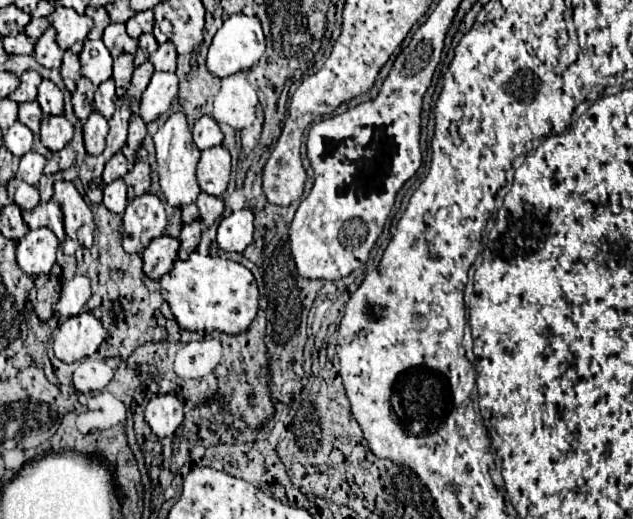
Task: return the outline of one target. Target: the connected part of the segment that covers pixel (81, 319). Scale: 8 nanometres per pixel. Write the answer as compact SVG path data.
M83 312L65 320L59 326L59 334L53 342L55 356L63 362L77 362L101 346L107 338L107 330L101 320L97 320L91 312Z

